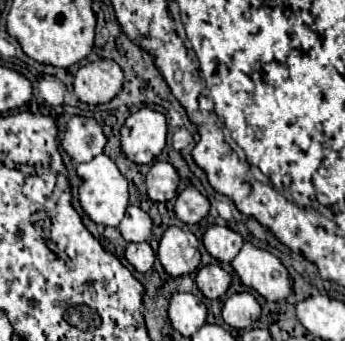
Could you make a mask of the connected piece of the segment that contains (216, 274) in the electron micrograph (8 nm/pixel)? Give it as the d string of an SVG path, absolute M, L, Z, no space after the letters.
M210 264L198 270L196 286L208 300L218 300L226 294L230 286L230 276L218 264Z

